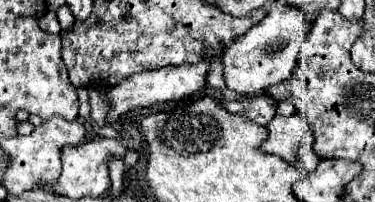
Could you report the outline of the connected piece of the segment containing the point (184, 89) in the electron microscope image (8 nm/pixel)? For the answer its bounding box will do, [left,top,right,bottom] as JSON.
[108,60,210,122]

